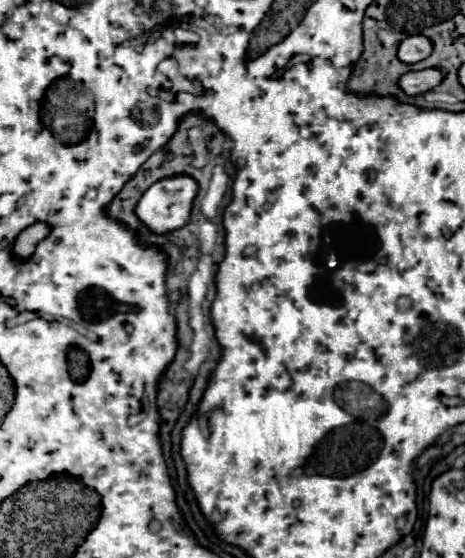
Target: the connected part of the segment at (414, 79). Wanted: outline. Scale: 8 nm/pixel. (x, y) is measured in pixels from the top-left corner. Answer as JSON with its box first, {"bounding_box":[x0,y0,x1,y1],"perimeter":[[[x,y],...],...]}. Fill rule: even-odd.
{"bounding_box":[400,69,442,97],"perimeter":[[[424,69],[424,71],[412,71],[408,75],[400,77],[400,89],[408,95],[408,97],[416,97],[422,95],[430,89],[434,89],[440,81],[442,81],[442,73],[438,69]]]}

